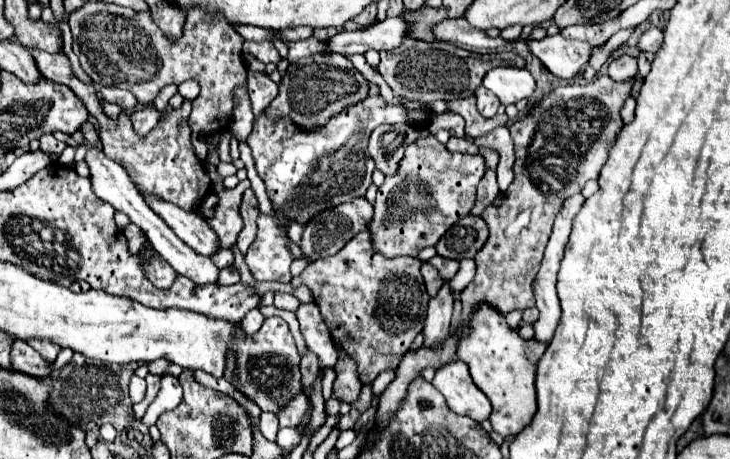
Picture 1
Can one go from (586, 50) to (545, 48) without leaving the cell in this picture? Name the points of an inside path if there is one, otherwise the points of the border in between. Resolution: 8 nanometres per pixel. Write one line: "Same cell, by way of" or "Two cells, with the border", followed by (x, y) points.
Same cell, by way of (566, 43)

